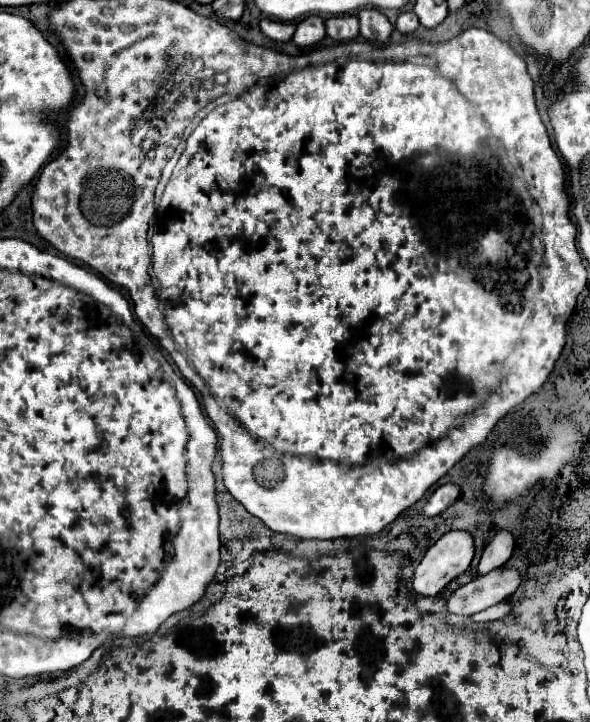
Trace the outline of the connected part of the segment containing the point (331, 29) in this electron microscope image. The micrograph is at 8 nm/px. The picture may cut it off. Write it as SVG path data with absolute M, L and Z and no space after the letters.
M356 15L330 17L326 21L326 33L334 41L350 41L358 35L358 17Z

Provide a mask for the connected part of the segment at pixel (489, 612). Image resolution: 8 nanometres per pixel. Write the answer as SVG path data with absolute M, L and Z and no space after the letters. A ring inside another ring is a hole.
M500 601L500 603L496 603L494 607L490 607L490 609L486 609L486 611L480 611L480 613L476 613L476 615L472 615L470 619L472 619L472 621L478 621L478 623L486 623L486 621L504 619L510 611L512 611L512 603L510 603L510 601Z

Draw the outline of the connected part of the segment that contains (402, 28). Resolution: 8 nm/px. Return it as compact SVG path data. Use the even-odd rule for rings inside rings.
M414 11L400 13L400 17L398 17L398 21L396 21L396 29L398 29L400 33L412 33L412 31L416 31L418 25L420 25L420 21L418 21L418 17L416 17Z

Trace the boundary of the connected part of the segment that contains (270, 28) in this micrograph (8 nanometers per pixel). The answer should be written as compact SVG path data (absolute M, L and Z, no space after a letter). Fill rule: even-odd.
M262 19L260 29L264 35L268 35L274 41L288 41L288 39L292 39L296 25L286 23L286 21L276 21L276 19Z

